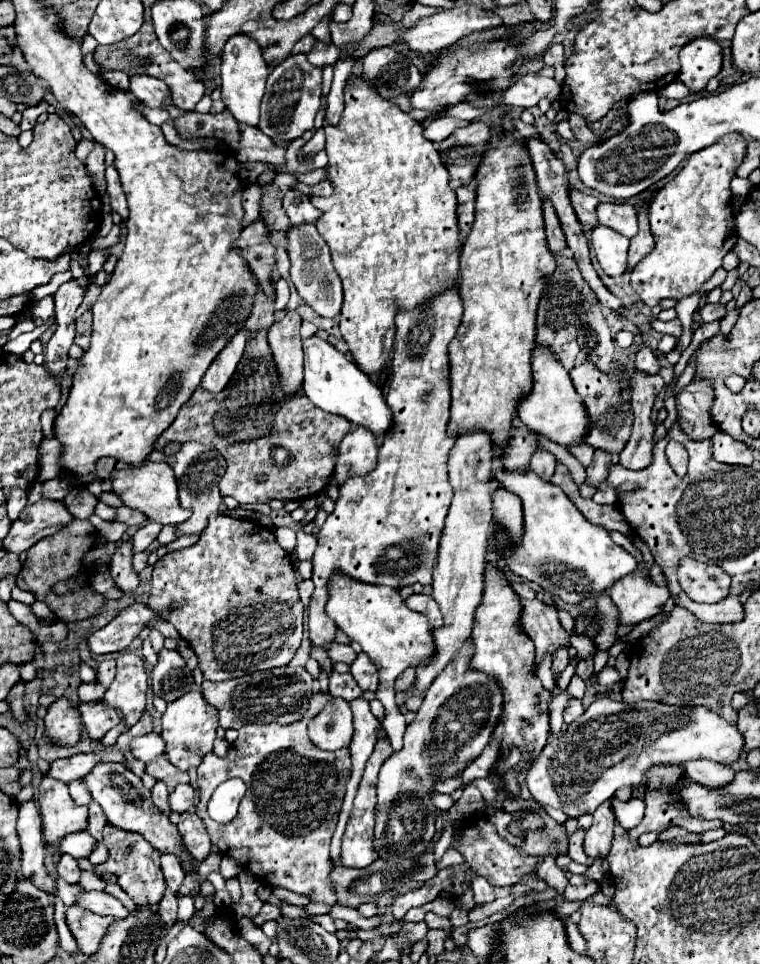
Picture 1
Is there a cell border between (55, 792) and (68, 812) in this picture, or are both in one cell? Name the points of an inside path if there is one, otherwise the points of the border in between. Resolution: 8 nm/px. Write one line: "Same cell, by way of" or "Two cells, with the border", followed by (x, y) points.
Same cell, by way of (58, 802)

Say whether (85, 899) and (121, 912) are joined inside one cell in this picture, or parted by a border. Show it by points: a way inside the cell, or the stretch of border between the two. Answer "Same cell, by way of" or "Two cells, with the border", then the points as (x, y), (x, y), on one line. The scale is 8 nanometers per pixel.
Same cell, by way of (112, 903)

